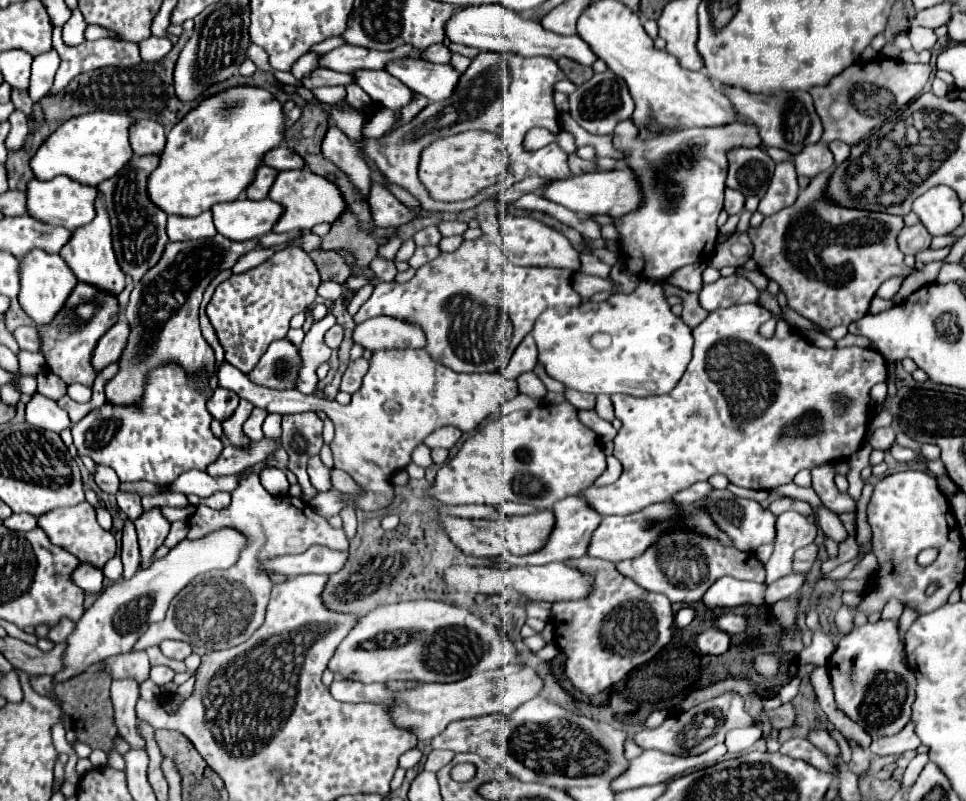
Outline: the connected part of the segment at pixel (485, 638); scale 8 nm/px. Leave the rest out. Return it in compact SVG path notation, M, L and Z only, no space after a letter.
M412 600L398 602L390 606L380 606L352 628L352 632L342 640L336 654L328 662L332 672L342 674L348 680L368 682L388 682L388 680L418 680L418 682L456 682L474 672L500 668L516 658L514 644L500 634L498 626L484 622L476 614L446 602L434 600Z

